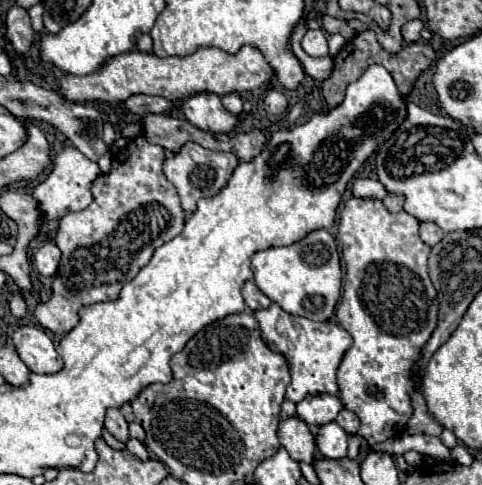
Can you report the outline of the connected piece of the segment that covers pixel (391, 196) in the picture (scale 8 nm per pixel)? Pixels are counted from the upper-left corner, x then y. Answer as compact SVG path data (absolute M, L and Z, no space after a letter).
M388 193L384 199L382 199L384 207L390 211L390 213L398 213L402 211L402 205L404 205L404 195L398 195L398 193Z

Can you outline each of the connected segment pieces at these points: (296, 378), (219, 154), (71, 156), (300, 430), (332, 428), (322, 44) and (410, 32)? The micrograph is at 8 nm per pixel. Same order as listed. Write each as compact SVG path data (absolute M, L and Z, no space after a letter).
M276 303L254 315L260 323L264 341L278 353L284 353L286 363L290 367L292 381L286 389L286 399L298 403L306 395L318 395L318 393L338 395L336 371L342 361L342 355L352 345L352 337L340 325L336 325L334 321L312 321L306 317L290 315Z
M184 143L180 151L170 153L170 157L166 157L164 161L164 175L166 179L176 187L182 207L192 213L196 209L196 203L200 197L212 197L218 193L218 189L222 189L228 181L228 177L232 175L232 169L236 169L238 165L238 157L234 153L224 153L224 151L210 151L204 149L198 143Z
M66 147L64 151L60 151L54 159L54 169L48 175L46 181L42 181L32 197L38 201L38 209L44 213L42 215L42 223L50 223L54 219L62 219L64 215L72 213L72 211L82 211L92 203L92 195L90 195L90 183L100 175L100 167L96 161L90 161L88 157L84 157L78 149L74 147Z
M292 415L292 417L284 419L284 421L280 421L278 439L280 439L282 447L288 449L292 459L312 463L312 455L316 451L314 435L312 435L310 427L300 417Z
M326 423L316 435L316 445L324 457L342 459L348 449L348 435L338 423Z
M308 29L302 39L302 49L310 57L324 57L328 55L328 39L324 29Z
M412 19L408 21L404 27L402 27L402 37L408 41L408 43L414 43L420 39L420 29L422 29L422 21L420 19Z

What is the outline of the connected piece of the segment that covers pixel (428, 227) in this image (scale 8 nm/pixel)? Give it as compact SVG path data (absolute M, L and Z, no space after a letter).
M422 221L420 223L420 237L422 237L424 243L428 243L432 247L432 245L436 245L444 237L444 231L436 223L432 223L432 221Z

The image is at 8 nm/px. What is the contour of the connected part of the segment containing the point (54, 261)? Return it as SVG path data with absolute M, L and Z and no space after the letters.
M46 243L34 255L34 267L44 277L54 275L58 269L58 263L60 263L60 249L54 243Z

